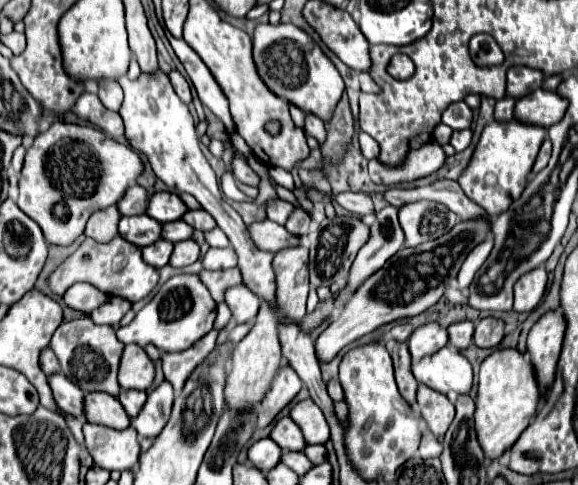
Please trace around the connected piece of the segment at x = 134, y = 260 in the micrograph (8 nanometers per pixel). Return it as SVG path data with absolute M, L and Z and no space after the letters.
M114 237L114 241L110 243L98 243L92 239L86 239L52 275L50 275L50 287L54 293L62 295L66 293L66 289L72 283L78 281L88 281L92 285L96 285L100 291L104 291L106 295L118 295L128 299L130 303L136 303L144 297L150 295L150 291L158 285L158 269L148 265L142 257L142 249L138 249L136 245L130 245L130 241L126 241L124 237Z

